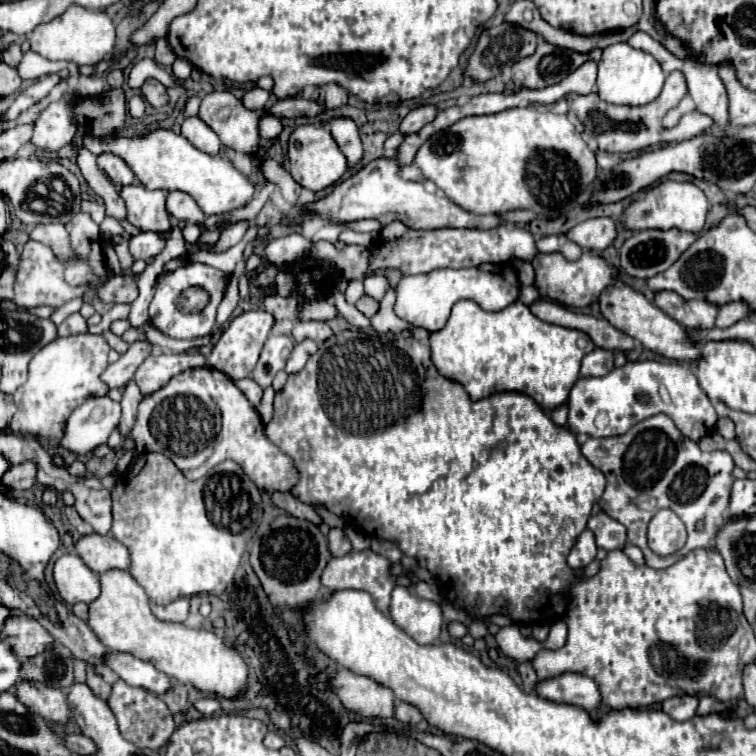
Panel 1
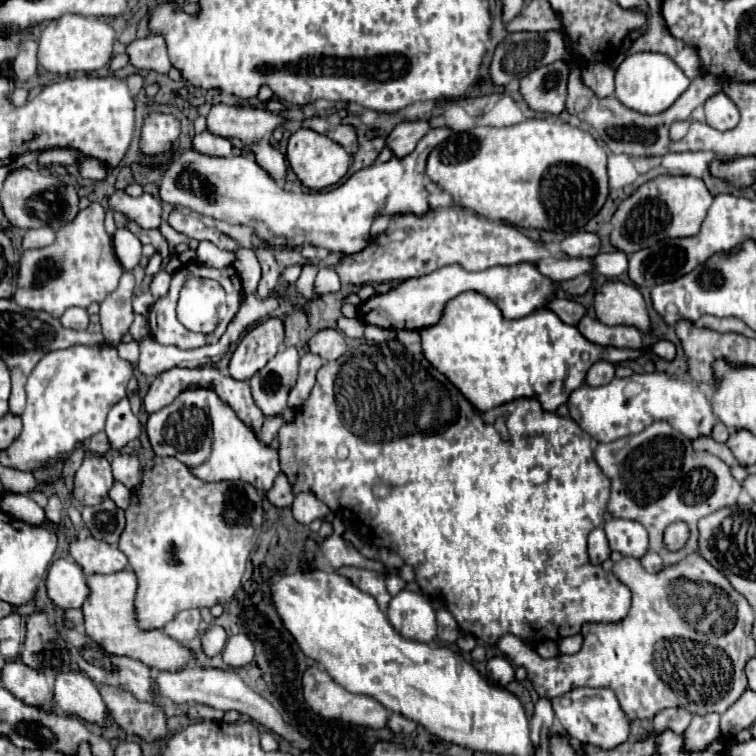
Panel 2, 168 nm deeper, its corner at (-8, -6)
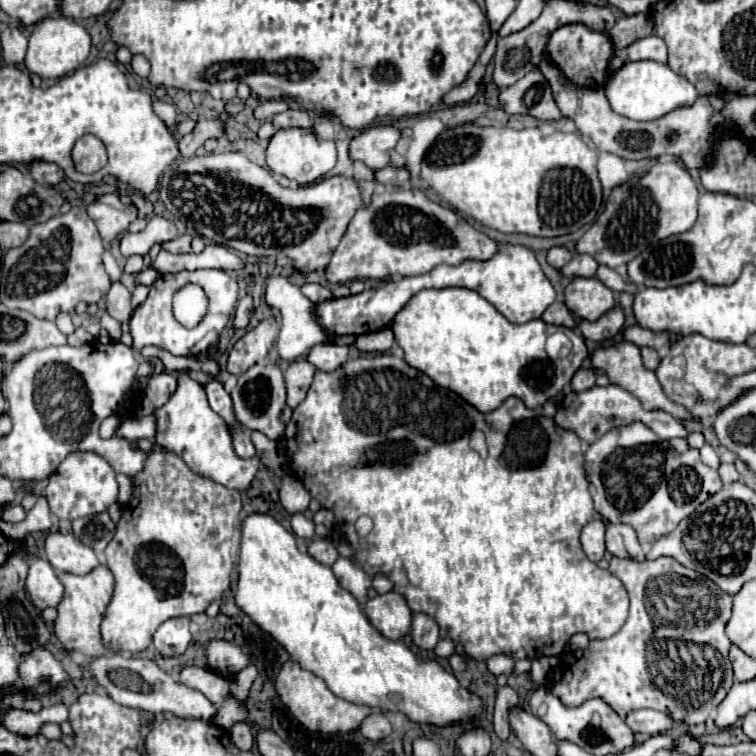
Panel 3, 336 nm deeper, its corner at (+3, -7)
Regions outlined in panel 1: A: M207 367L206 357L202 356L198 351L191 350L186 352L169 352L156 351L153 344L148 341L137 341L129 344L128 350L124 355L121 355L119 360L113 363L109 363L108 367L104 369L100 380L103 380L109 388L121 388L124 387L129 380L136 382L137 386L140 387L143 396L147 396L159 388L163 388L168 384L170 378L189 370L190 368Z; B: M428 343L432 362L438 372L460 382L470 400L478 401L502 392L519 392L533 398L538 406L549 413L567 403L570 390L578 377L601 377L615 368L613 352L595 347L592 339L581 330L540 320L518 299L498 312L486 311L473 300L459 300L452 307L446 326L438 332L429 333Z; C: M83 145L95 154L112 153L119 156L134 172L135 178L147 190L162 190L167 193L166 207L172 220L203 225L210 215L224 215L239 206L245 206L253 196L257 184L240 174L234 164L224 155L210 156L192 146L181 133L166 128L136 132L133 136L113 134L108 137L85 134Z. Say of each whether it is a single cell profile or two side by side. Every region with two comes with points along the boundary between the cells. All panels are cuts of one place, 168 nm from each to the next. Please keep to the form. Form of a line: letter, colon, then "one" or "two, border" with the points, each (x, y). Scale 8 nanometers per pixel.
A: two, border (156, 351), (150, 353), (139, 364), (133, 373), (133, 378)
B: two, border (595, 347), (580, 360), (580, 376)
C: two, border (166, 192), (173, 189), (185, 191), (206, 217)

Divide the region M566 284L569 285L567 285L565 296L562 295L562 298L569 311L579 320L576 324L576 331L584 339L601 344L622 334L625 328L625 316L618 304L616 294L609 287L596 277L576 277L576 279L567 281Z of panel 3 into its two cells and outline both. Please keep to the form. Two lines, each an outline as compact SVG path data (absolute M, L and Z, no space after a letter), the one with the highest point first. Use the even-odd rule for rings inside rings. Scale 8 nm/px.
M576 277L566 284L562 298L578 320L597 321L618 305L616 294L596 277Z
M618 304L597 321L577 321L576 331L586 340L588 339L598 344L604 343L604 341L609 341L616 335L622 334L625 328L625 316L623 315L623 310Z

